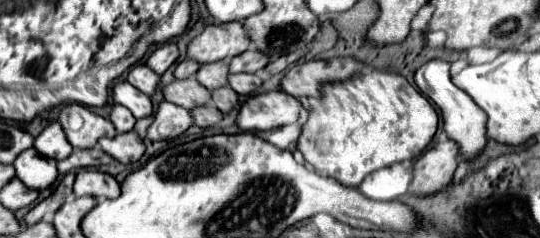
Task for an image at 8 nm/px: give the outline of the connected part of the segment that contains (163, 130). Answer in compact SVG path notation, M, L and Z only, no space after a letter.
M161 101L159 109L155 113L155 119L151 127L147 129L147 139L151 141L161 141L161 139L171 139L189 129L193 123L191 113L179 105L171 105L169 101Z

